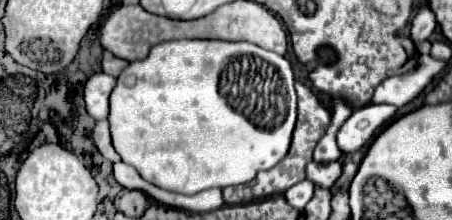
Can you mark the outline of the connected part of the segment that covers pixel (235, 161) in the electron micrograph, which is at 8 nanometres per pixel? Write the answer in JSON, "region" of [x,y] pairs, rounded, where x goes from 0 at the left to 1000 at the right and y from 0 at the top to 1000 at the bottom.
{"region":[[[376,182],[376,191],[358,191],[358,200],[345,200],[332,245],[319,264],[319,273],[301,273],[301,282],[288,282],[270,336],[261,345],[261,382],[243,436],[243,527],[239,527],[239,555],[243,555],[243,600],[248,600],[248,655],[257,673],[257,691],[265,700],[265,718],[279,736],[279,745],[292,745],[296,764],[305,764],[305,791],[319,809],[319,818],[332,818],[336,836],[345,836],[350,855],[367,855],[376,873],[403,873],[403,882],[438,882],[456,855],[500,855],[500,845],[527,845],[527,836],[544,836],[553,818],[562,818],[562,800],[575,782],[575,773],[593,773],[602,764],[606,745],[615,745],[633,691],[642,682],[642,618],[650,600],[650,564],[655,564],[655,409],[650,409],[650,364],[637,355],[637,336],[628,336],[637,309],[619,309],[619,291],[606,291],[615,309],[602,309],[602,345],[615,345],[602,355],[602,382],[606,391],[619,391],[619,455],[602,455],[597,464],[597,518],[593,518],[593,564],[588,573],[571,573],[562,564],[553,536],[544,536],[540,518],[522,509],[500,436],[487,418],[487,336],[491,336],[491,309],[500,300],[496,273],[500,264],[500,209],[504,191],[478,191],[478,182]]]}

